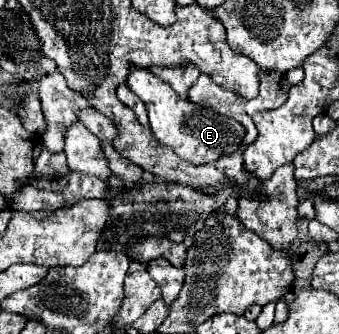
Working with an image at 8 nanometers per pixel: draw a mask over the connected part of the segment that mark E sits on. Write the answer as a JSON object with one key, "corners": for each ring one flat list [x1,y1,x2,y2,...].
{"corners":[[132,67,128,75,128,87,144,101,154,137,162,145,172,147,174,153,184,161,190,161,194,165,212,163,222,155,234,153,246,135,244,125,224,115,216,115,216,111,208,111,208,107,196,107,196,103,188,99,180,99,180,95,176,95,176,91,168,87,168,83,152,75,148,69]]}

